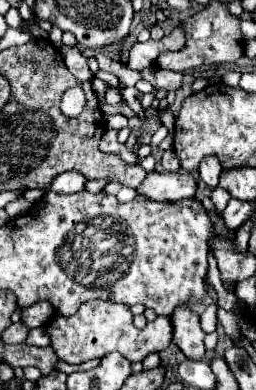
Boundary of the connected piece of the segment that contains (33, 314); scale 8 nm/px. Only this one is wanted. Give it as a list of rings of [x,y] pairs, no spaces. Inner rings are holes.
[[[36,303],[34,307],[22,311],[22,319],[20,321],[22,321],[22,325],[32,329],[32,327],[44,325],[52,315],[54,315],[54,311],[50,311],[48,303]]]

